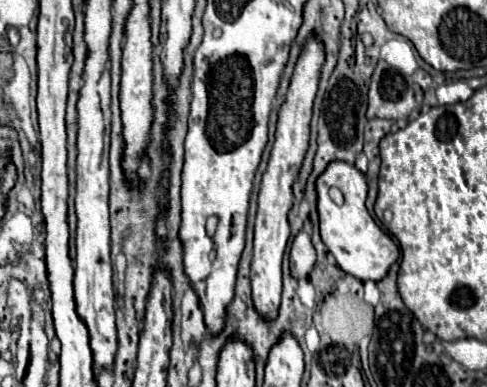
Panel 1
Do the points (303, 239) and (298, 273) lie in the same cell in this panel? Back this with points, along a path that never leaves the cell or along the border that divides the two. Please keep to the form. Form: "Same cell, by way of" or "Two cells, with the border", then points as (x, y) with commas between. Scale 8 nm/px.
Same cell, by way of (306, 256)

